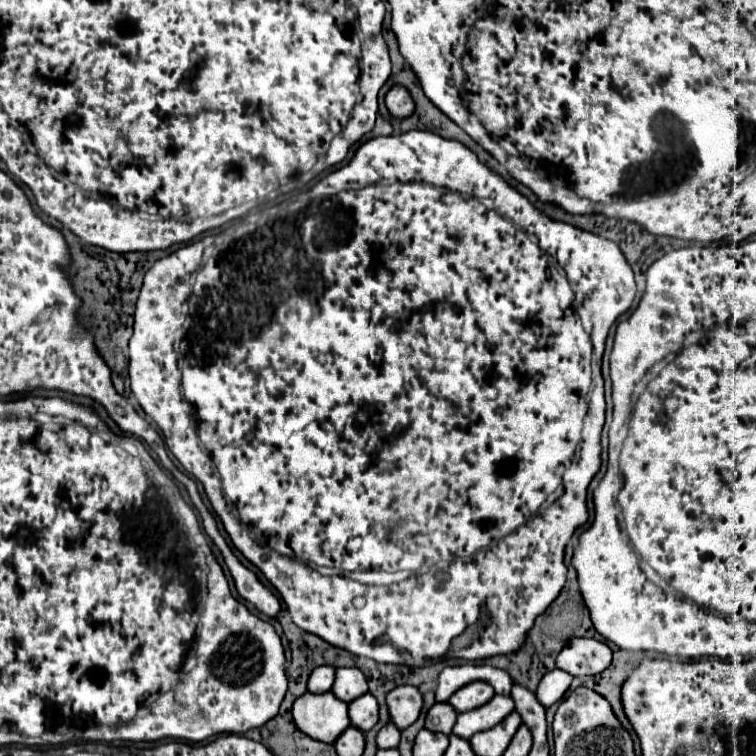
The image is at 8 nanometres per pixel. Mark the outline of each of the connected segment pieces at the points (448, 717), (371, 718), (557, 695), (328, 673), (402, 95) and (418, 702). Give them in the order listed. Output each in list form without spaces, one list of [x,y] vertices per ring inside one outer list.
[[[442,702],[442,704],[434,704],[428,714],[426,714],[426,724],[424,728],[430,732],[442,732],[442,734],[450,734],[452,732],[452,724],[456,722],[456,712],[450,704]]]
[[[364,694],[348,704],[348,718],[350,726],[358,728],[360,732],[368,732],[378,722],[378,702],[372,694]]]
[[[558,668],[552,670],[552,672],[548,672],[548,674],[540,680],[540,684],[538,684],[538,688],[536,688],[536,698],[538,698],[538,702],[540,702],[544,708],[550,708],[554,702],[558,702],[558,700],[564,696],[564,692],[568,690],[570,682],[572,682],[572,676],[560,672]]]
[[[320,666],[308,678],[308,692],[324,694],[324,692],[330,692],[332,684],[334,684],[334,668],[332,666]]]
[[[394,86],[388,94],[386,94],[386,108],[392,114],[392,118],[402,120],[414,114],[414,102],[410,98],[410,92],[402,86]]]
[[[412,686],[394,688],[386,696],[386,702],[388,702],[390,722],[400,730],[414,724],[422,710],[422,694],[418,692],[418,688],[412,688]]]

